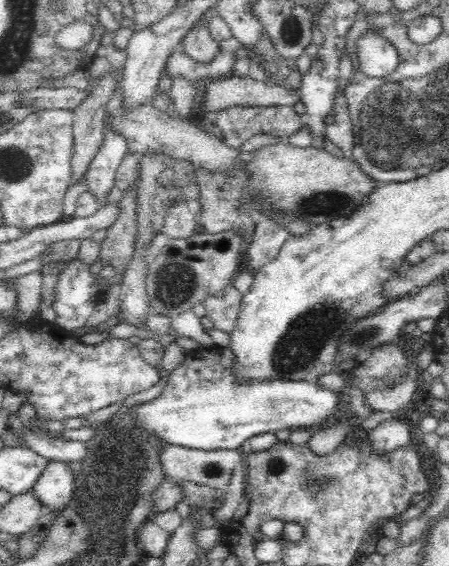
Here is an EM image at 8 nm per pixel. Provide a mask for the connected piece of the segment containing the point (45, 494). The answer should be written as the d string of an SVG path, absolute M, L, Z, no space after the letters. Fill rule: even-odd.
M49 460L48 465L44 467L44 471L38 475L36 484L32 488L34 496L38 498L38 501L42 502L42 506L46 506L46 513L57 511L63 512L66 505L74 497L74 472L68 466L66 461Z

